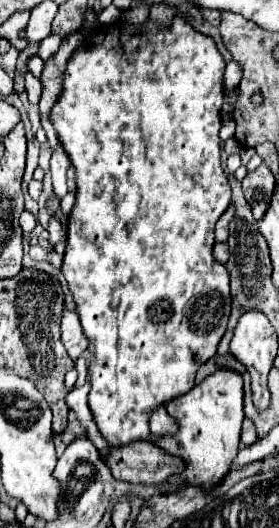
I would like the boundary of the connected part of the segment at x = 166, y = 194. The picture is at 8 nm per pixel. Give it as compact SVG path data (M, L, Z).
M181 17L173 19L171 29L159 29L153 21L147 21L141 27L125 27L121 23L115 23L99 29L93 35L95 37L89 39L85 47L69 59L63 91L59 95L59 101L51 109L51 123L55 125L59 141L65 147L77 171L77 193L75 193L75 205L69 213L67 249L65 249L61 273L73 295L75 311L81 319L81 327L89 339L89 359L91 359L89 373L93 383L89 391L91 413L107 443L113 447L121 447L133 441L147 439L151 411L163 405L165 401L185 395L189 389L193 389L197 369L217 353L217 345L227 331L227 319L231 311L229 273L225 265L213 259L213 243L215 243L213 229L217 219L231 203L231 185L221 169L221 157L219 157L221 105L225 97L225 89L223 89L225 61L217 51L213 39L197 33Z

